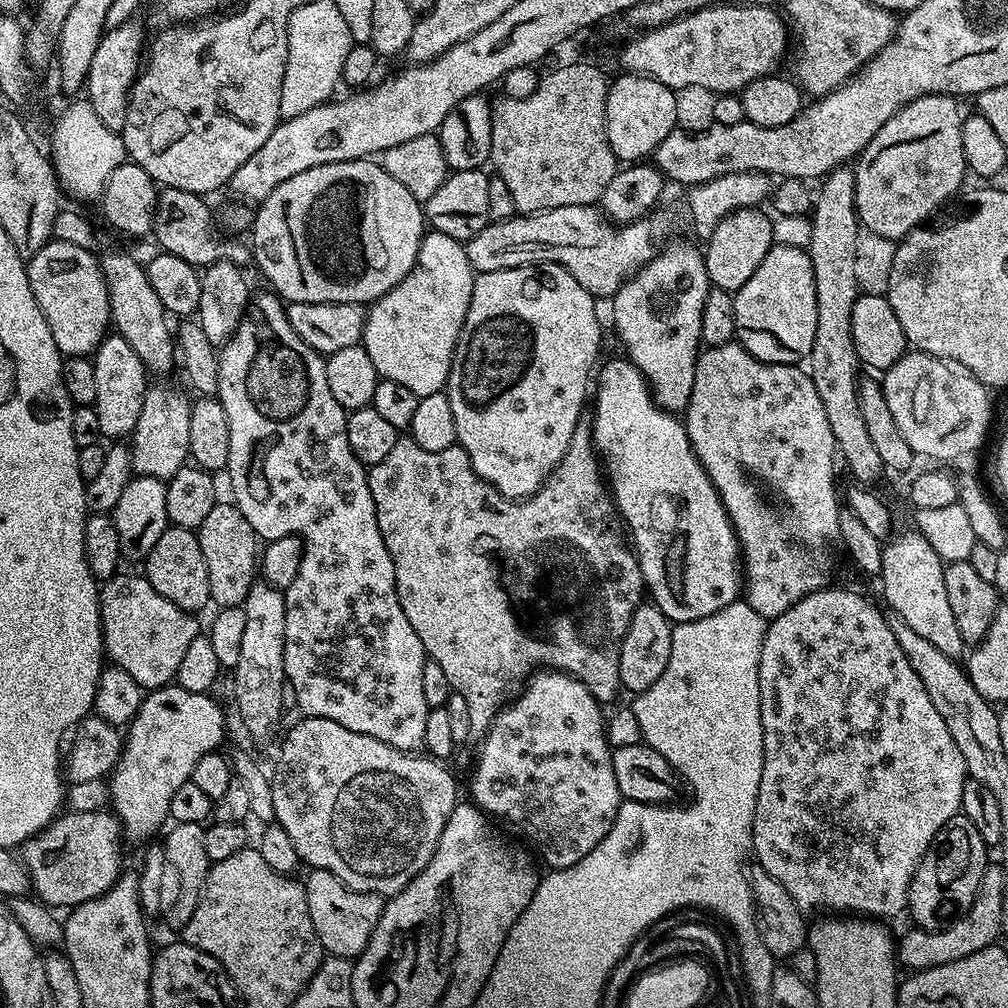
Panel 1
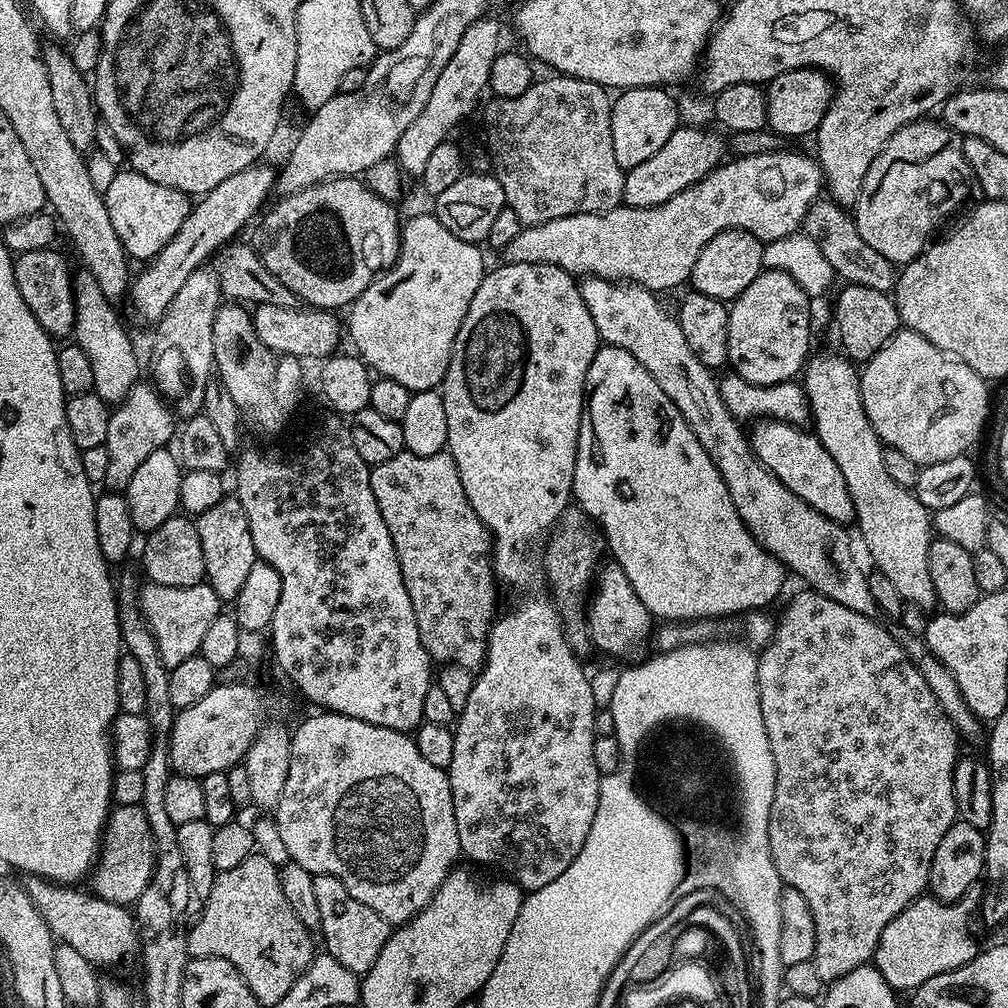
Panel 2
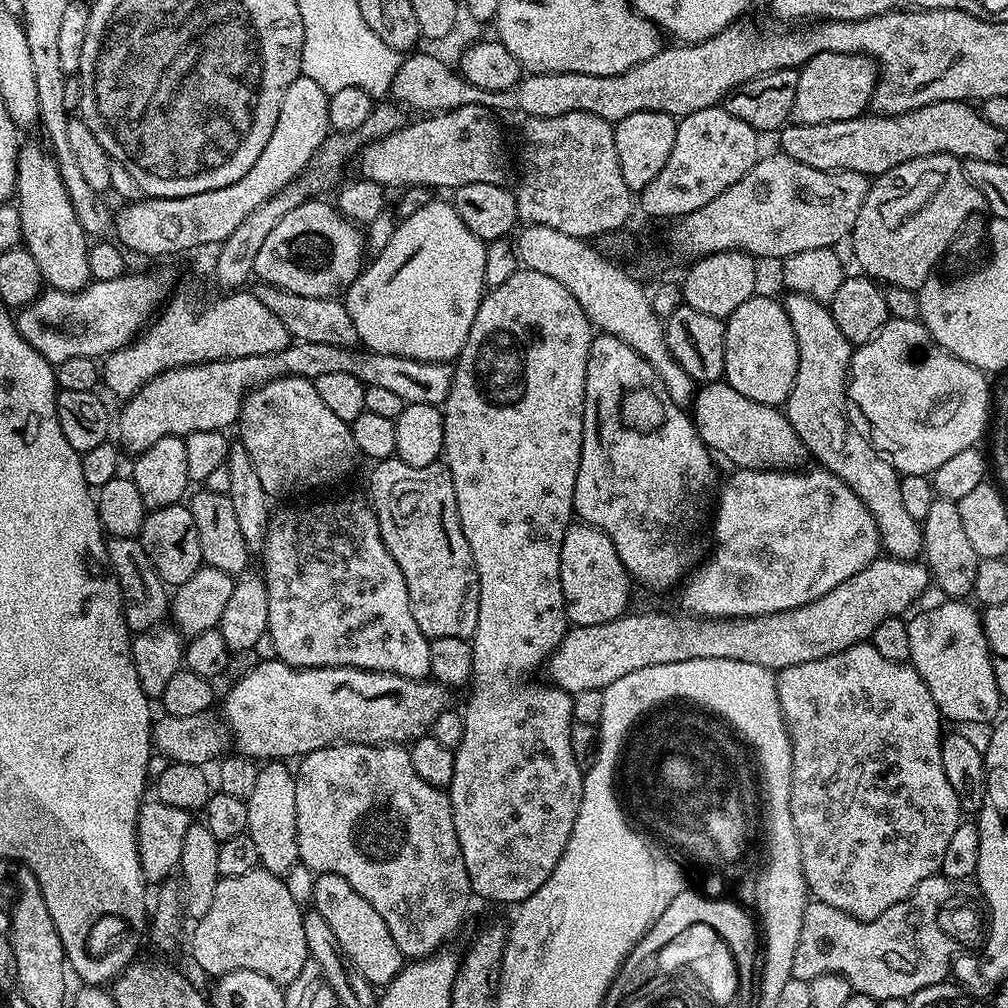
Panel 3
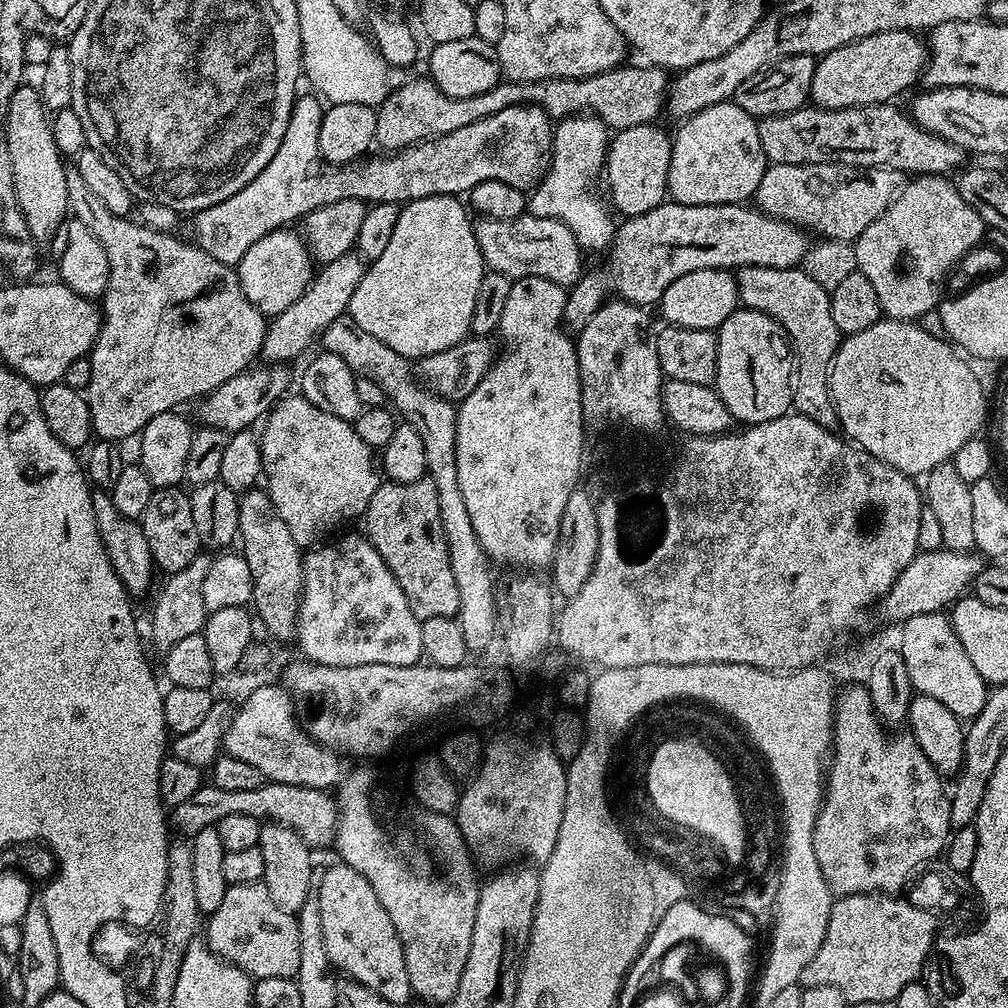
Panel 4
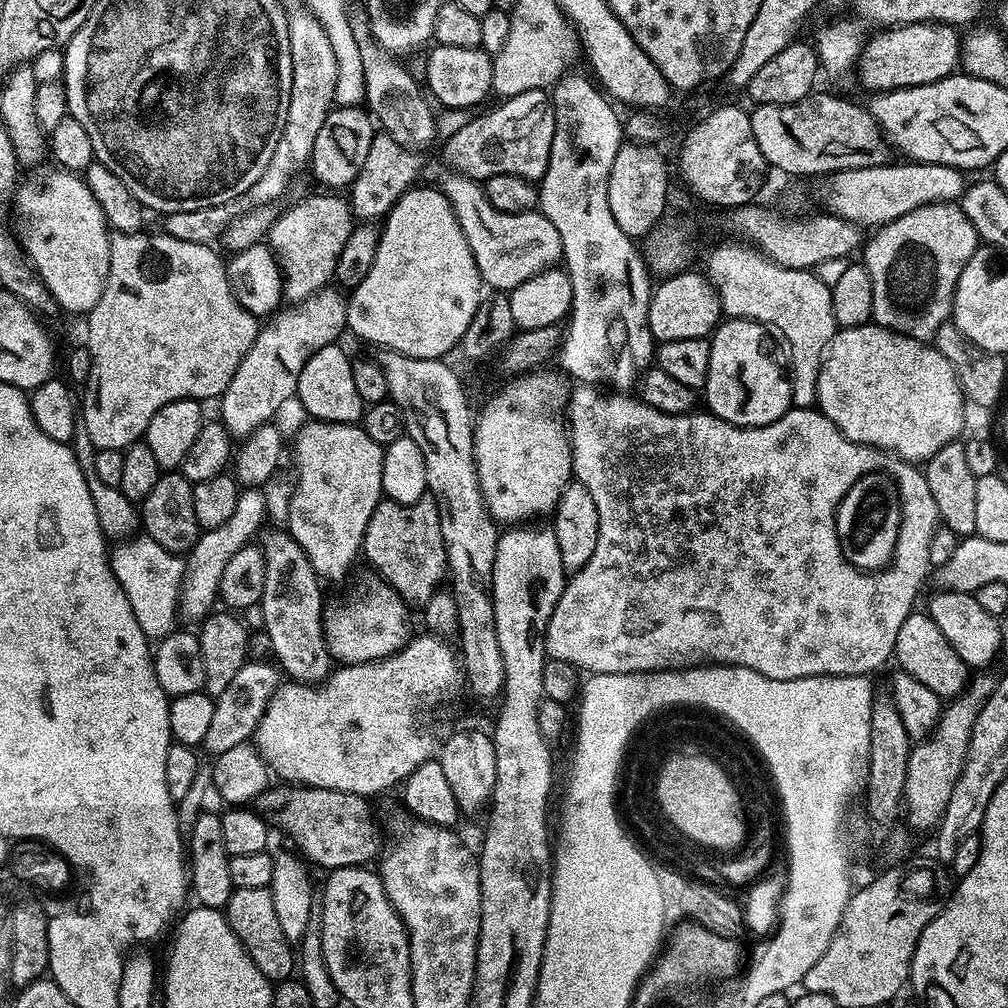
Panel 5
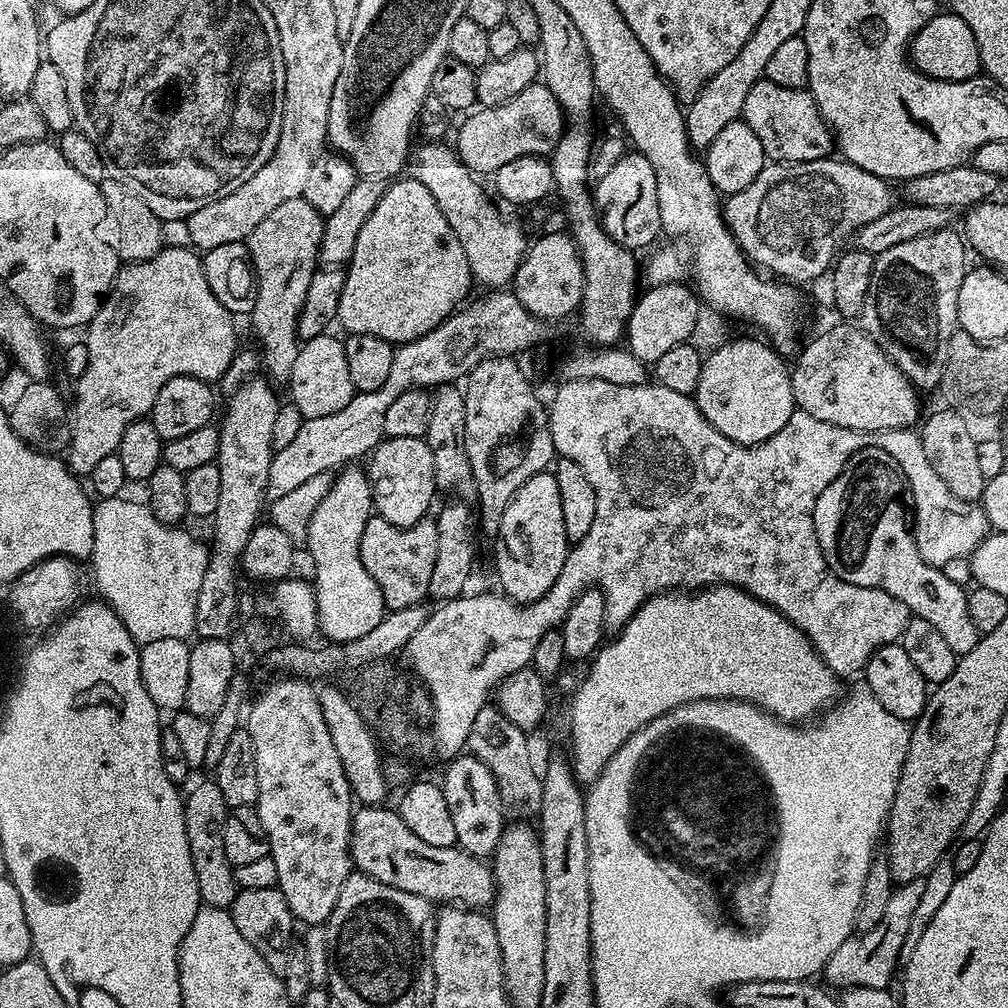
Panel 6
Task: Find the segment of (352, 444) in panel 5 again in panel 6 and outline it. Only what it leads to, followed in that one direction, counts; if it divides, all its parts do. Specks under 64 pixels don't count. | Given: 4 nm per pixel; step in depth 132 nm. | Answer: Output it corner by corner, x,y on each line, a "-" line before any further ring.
345,466
335,473
326,498
318,502
308,523
306,551
312,555
312,568
316,571
318,632
333,644
354,642
354,638
370,634
370,630
382,622
386,611
382,590
378,590
378,582
366,574
360,558
362,530
366,530
366,522
374,514
374,505
367,471
354,467
358,466

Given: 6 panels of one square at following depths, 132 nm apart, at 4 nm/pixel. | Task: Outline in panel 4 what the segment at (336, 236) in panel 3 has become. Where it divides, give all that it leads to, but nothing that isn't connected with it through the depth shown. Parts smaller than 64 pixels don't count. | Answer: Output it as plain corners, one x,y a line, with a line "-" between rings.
285,226
266,234
266,238
258,238
258,242
254,242
254,246
242,254
234,268
242,294
246,294
249,302
268,318
282,314
286,306
294,306
294,302
302,298
314,275
312,253
303,235
299,231
292,231
296,230

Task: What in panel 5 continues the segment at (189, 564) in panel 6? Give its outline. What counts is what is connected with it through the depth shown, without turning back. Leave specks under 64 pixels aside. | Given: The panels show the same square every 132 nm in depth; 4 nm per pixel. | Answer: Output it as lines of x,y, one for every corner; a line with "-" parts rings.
143,534
125,539
116,545
109,555
111,570
130,599
131,609
134,610
134,616
144,635
152,640
163,639
177,627
176,614
178,616
180,610
185,561
181,555
166,550

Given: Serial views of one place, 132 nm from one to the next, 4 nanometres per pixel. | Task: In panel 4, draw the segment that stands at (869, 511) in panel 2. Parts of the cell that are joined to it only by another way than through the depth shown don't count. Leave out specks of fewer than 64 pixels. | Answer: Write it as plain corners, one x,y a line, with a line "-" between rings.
799,267
741,268
735,273
735,278
740,304
775,318
794,349
792,408
823,428
835,429
838,421
828,375
832,373
832,363
836,351
840,349
842,333
838,326
834,326
834,317
830,314
830,292

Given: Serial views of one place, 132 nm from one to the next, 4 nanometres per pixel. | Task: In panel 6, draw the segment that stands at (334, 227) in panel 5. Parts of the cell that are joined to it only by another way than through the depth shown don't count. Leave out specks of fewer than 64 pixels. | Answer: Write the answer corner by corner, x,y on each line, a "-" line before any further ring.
303,196
298,198
290,198
290,202
282,202
282,206
278,206
278,210
274,210
266,218
262,218
262,222
258,222
258,226
254,226
254,230
248,235
246,241
248,246
248,259
252,261
252,271
256,273
256,301
254,302
254,310
250,313
250,321
252,320
252,328
256,331
256,336
260,339
260,344
264,347
264,360
262,356
262,364
268,367
267,377
271,383
276,386
287,385
288,380
292,377
294,370
294,358
298,358
298,350
301,341
296,334
296,323
300,317
302,310
302,302
306,302
306,290
310,290
310,282
314,278
318,261
320,259
320,243
322,242
322,234
324,233
325,217
320,215
318,210
314,210
314,206
310,206
310,202
306,202

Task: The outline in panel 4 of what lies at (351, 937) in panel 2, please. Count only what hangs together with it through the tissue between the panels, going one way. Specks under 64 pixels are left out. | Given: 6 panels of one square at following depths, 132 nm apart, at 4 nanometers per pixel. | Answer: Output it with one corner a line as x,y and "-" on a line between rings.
335,862
324,873
319,873
315,896
318,898
318,910
322,914
322,942
326,942
326,954
329,965
341,968
345,977
351,978
364,988
374,990
386,1002
400,1006
414,993
410,986
410,974
406,974
406,958
398,930
390,922
390,914
378,902
374,886
358,874
350,865

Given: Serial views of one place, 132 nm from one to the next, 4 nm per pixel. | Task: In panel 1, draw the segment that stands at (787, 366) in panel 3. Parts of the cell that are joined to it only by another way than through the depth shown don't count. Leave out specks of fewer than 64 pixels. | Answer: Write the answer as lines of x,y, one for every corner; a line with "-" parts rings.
773,243
766,258
762,258
758,270
750,274
746,286
738,289
734,295
735,339
744,345
747,352
771,364
799,365
807,361
810,346
814,346
814,330
818,326
818,298
814,286
814,266
805,249

